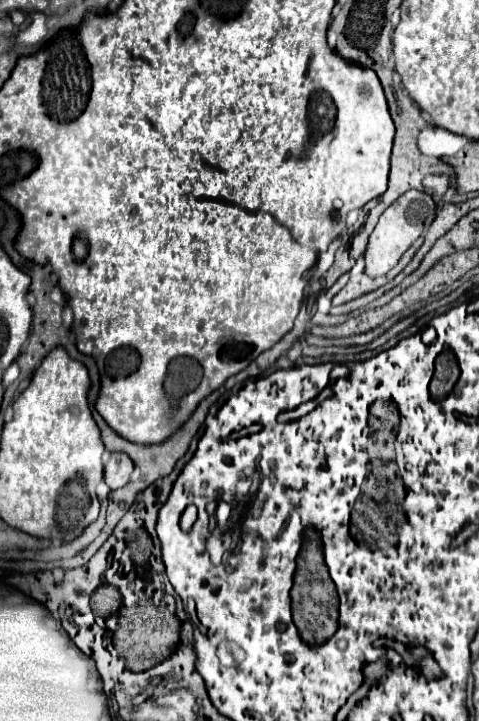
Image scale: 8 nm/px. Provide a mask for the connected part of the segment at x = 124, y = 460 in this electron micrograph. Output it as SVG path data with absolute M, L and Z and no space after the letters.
M110 453L110 459L104 467L104 481L114 491L130 481L134 465L126 453Z

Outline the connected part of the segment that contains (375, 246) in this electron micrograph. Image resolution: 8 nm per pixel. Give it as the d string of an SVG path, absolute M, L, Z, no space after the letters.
M406 191L402 197L398 197L382 215L378 225L374 227L374 231L368 237L368 247L364 253L364 263L366 263L366 273L370 277L380 277L386 275L392 267L396 267L396 263L400 261L400 257L408 251L408 247L424 233L426 225L430 225L436 217L436 203L428 193L422 191Z

